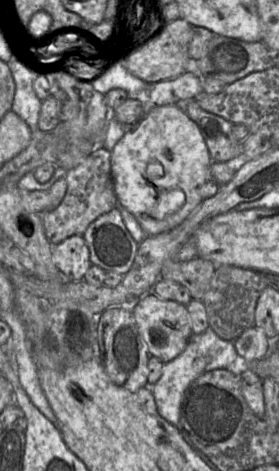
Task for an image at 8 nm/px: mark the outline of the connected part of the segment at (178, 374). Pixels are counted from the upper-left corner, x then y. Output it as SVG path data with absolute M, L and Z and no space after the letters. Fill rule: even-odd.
M209 326L203 333L193 333L181 354L163 365L163 372L155 385L146 383L154 396L159 415L173 426L182 430L180 413L182 398L188 386L203 373L215 369L227 369L235 374L246 370L247 364L236 352L234 341L223 340Z

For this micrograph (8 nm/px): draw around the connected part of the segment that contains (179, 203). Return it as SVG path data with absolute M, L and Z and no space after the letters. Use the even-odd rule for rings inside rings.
M180 105L151 106L135 126L128 127L110 152L117 205L135 217L146 235L171 230L203 201L199 189L210 179L212 162L199 126Z

